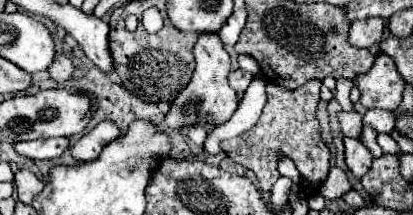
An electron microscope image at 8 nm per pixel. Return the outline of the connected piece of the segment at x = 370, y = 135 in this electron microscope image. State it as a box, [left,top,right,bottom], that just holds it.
[360,125,384,157]

